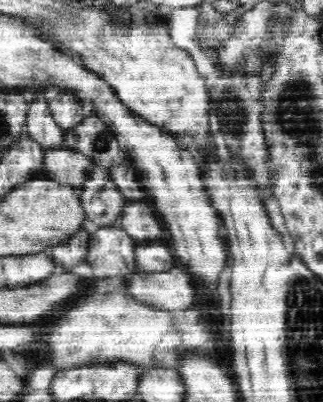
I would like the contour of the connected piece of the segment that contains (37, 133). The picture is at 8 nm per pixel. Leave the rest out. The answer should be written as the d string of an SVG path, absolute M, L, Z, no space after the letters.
M45 99L31 103L27 115L27 133L45 149L59 149L65 141L65 131L53 121Z

